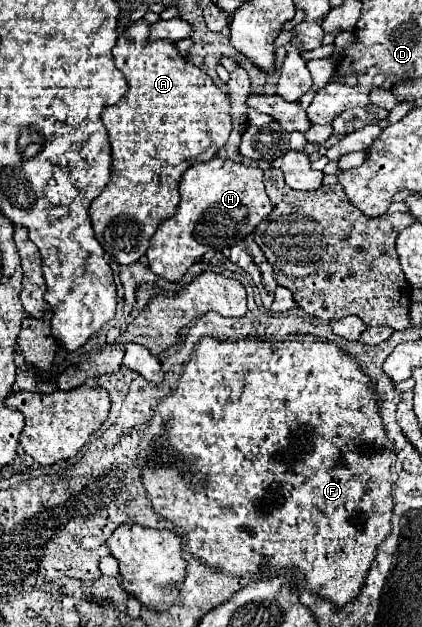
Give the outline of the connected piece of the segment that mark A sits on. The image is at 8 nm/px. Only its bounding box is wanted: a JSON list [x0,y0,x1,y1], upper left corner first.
[90,22,230,264]

